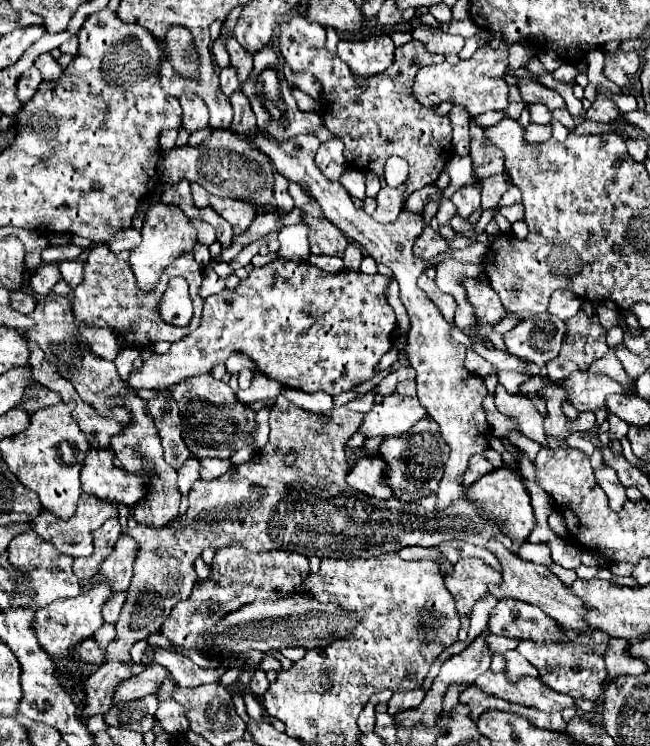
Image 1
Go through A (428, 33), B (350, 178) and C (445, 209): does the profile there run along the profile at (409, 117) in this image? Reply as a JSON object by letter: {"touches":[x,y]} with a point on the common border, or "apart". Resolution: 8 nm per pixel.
{"A":{"touches":[426,48]},"B":{"touches":[357,168]},"C":"apart"}

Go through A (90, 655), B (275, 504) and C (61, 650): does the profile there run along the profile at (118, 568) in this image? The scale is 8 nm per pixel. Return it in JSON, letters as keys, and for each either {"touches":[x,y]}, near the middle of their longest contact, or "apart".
{"A":"apart","B":{"touches":[135,557]},"C":{"touches":[98,584]}}

